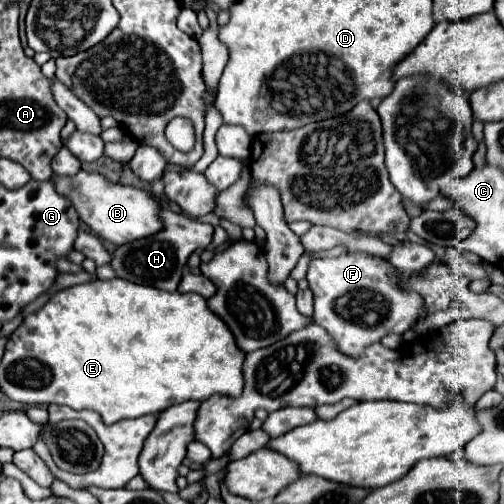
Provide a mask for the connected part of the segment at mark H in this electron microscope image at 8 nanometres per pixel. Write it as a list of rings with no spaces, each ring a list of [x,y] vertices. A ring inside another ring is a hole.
[[[163,210],[161,218],[165,224],[163,232],[159,232],[151,238],[143,238],[143,240],[119,246],[113,254],[111,266],[115,268],[119,278],[131,280],[135,284],[145,284],[145,286],[161,288],[167,292],[175,292],[181,282],[181,274],[185,270],[189,254],[195,252],[197,248],[207,248],[211,244],[213,226],[199,222],[195,218],[189,218],[187,214],[177,214],[171,210]],[[131,264],[133,264],[133,268],[131,268]]]

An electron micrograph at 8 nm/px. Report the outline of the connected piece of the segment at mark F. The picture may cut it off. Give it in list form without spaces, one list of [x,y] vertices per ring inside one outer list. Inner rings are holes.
[[[361,252],[313,260],[307,270],[307,282],[315,298],[315,322],[325,326],[337,340],[339,350],[349,356],[361,356],[365,346],[379,342],[387,334],[411,330],[425,312],[421,296],[397,286],[397,278],[387,260]]]

